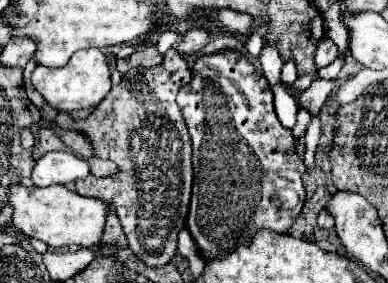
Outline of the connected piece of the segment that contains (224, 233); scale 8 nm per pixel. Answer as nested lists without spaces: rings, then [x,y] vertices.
[[[238,51],[202,55],[198,57],[192,73],[192,81],[178,93],[178,107],[190,131],[194,149],[194,187],[186,229],[194,237],[200,257],[208,263],[228,257],[228,253],[232,253],[238,245],[248,245],[250,237],[260,229],[286,233],[306,199],[302,185],[306,167],[296,153],[292,131],[282,127],[276,119],[274,99],[266,79],[244,55]]]

